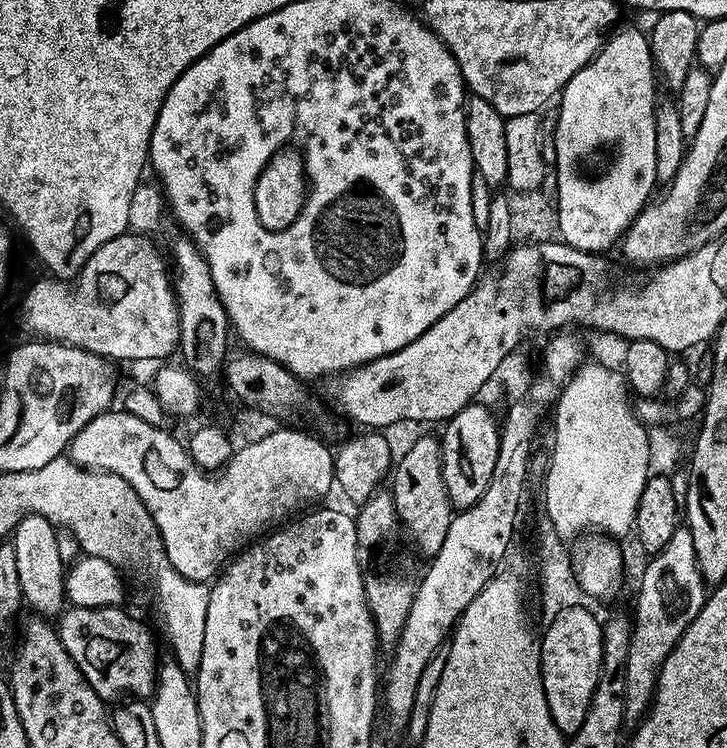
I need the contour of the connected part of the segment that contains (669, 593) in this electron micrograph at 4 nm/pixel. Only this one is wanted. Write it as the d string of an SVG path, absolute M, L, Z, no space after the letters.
M677 526L674 534L670 537L670 542L666 546L649 559L649 564L645 566L644 573L640 576L640 593L636 596L636 616L634 612L634 623L632 625L632 641L630 642L630 654L626 658L626 691L624 693L624 723L628 726L634 726L640 722L651 707L652 694L656 690L656 673L658 666L664 663L664 660L670 654L670 650L674 650L676 643L682 638L682 634L690 626L690 622L694 622L694 618L702 610L706 599L706 585L702 574L698 570L698 558L694 558L694 538L690 538L690 530L687 526Z

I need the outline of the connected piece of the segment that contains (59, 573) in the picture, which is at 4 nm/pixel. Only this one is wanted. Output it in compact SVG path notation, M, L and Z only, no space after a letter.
M28 514L13 530L10 542L17 557L18 582L21 583L25 605L43 618L57 617L65 607L64 573L66 565L60 560L57 529L46 517Z

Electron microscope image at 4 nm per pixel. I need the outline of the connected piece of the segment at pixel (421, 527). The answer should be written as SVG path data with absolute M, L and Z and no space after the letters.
M420 435L414 446L400 460L395 461L390 473L391 484L390 495L396 513L415 551L425 558L436 556L438 550L442 550L442 542L446 542L446 533L450 531L454 509L446 494L446 482L442 482L440 442L435 435Z

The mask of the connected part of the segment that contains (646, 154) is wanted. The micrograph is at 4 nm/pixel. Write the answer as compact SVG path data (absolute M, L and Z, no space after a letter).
M623 28L613 31L612 35L600 47L598 55L589 64L582 66L582 70L578 70L578 74L574 74L574 78L570 78L570 82L558 97L560 113L556 116L556 192L554 191L554 203L559 226L558 236L563 243L572 244L583 252L604 254L607 253L606 250L611 244L619 245L624 233L628 231L628 228L634 222L634 218L649 203L650 197L653 195L652 187L657 187L658 184L656 179L656 147L654 146L654 118L656 117L656 106L658 103L658 95L656 96L658 76L654 71L652 46L649 37L645 33L643 36L636 28Z

